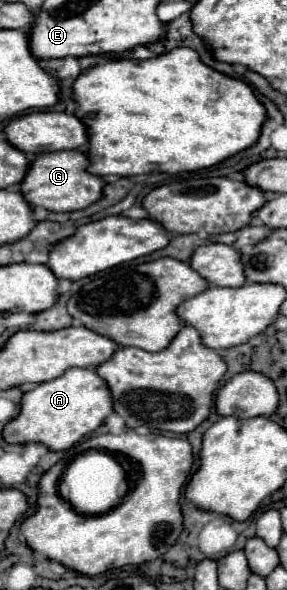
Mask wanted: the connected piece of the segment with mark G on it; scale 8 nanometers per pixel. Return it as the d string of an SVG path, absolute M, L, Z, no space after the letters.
M82 150L44 152L30 160L30 168L20 182L20 192L30 206L42 206L50 212L72 212L94 204L100 198L104 180L86 172L88 158Z

